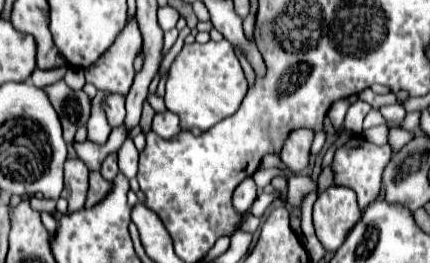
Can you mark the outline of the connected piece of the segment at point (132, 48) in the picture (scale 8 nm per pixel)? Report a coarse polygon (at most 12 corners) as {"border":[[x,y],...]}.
{"border":[[130,17],[106,55],[86,69],[96,89],[126,95],[142,53]]}

